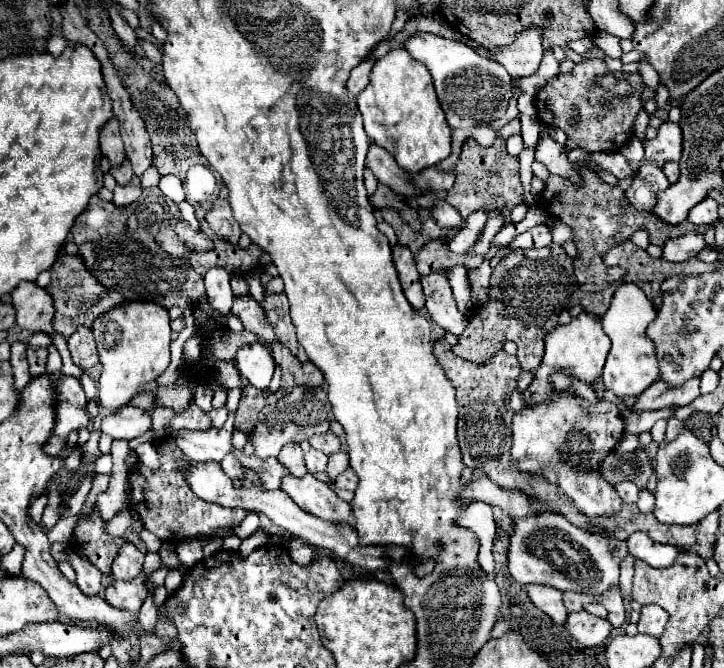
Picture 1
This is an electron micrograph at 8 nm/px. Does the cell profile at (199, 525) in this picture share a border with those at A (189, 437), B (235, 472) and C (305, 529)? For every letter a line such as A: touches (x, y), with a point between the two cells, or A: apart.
A: touches (176, 445)
B: apart
C: touches (202, 498)

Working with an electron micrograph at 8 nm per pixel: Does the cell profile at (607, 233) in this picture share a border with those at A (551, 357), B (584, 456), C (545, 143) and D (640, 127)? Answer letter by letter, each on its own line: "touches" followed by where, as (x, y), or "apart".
A: apart
B: apart
C: touches (568, 178)
D: apart

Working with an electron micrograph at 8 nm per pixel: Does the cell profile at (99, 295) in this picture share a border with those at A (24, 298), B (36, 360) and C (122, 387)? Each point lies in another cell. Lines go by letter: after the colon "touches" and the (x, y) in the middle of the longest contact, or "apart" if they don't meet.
A: touches (53, 307)
B: apart
C: touches (107, 311)

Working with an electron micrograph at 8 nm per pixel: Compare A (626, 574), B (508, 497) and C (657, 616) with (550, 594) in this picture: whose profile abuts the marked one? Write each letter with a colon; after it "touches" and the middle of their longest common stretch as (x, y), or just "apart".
A: apart
B: touches (546, 585)
C: apart

